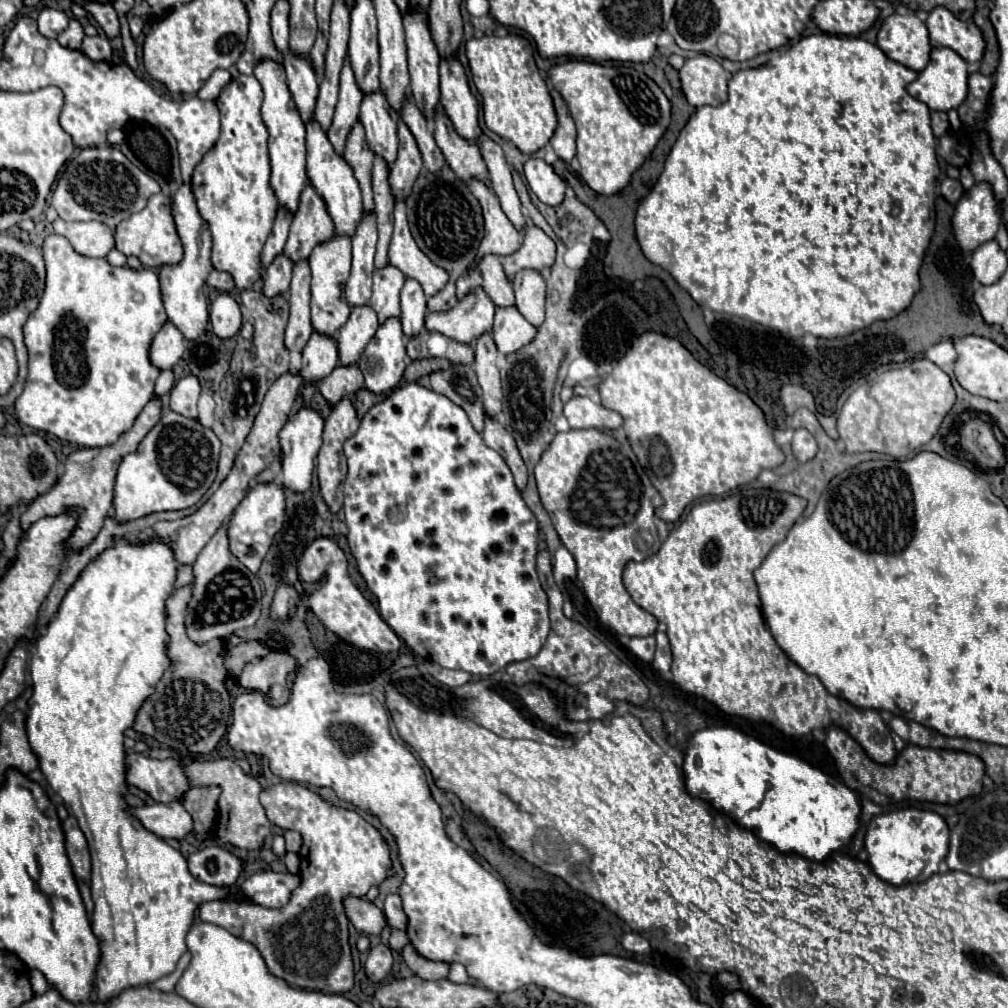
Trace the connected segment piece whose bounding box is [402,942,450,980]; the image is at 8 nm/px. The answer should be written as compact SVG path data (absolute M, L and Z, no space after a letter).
M408 942L402 950L402 958L404 962L408 964L408 968L420 976L420 978L426 978L426 980L442 980L448 976L448 968L450 964L448 962L434 962L434 960L426 960L422 954L416 952L416 948Z

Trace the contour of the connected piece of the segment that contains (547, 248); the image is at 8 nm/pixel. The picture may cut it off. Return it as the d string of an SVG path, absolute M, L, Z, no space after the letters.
M528 224L520 250L502 258L502 266L508 280L512 282L514 274L520 270L534 268L536 272L542 272L544 268L552 268L554 256L556 256L556 244L540 228Z

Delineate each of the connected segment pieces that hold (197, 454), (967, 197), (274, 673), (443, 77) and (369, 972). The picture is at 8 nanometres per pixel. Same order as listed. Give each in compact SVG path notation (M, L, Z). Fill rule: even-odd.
M168 410L146 434L138 450L124 456L120 462L114 484L112 518L118 524L126 524L154 512L184 510L194 506L216 478L218 452L220 440L210 428L204 428L198 420L190 420Z
M976 184L962 194L952 216L952 232L962 254L972 254L974 248L992 240L1000 228L998 202L988 184Z
M272 650L268 656L246 664L238 682L246 690L272 694L272 704L286 704L286 700L290 698L290 688L286 680L294 668L296 660L288 652Z
M458 60L440 62L440 90L444 96L444 102L440 102L440 106L454 124L458 136L478 144L482 136L482 130L478 126L478 102L468 88L464 68Z
M384 944L372 946L368 952L368 960L366 960L366 976L372 982L382 982L394 966L394 958L392 958L392 950Z

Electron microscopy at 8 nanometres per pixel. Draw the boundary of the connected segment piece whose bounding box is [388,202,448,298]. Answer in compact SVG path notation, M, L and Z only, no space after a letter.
M402 202L394 208L394 236L388 250L390 264L394 264L406 278L418 280L426 298L436 296L448 282L448 272L438 268L414 242L408 220L406 220L406 206Z

